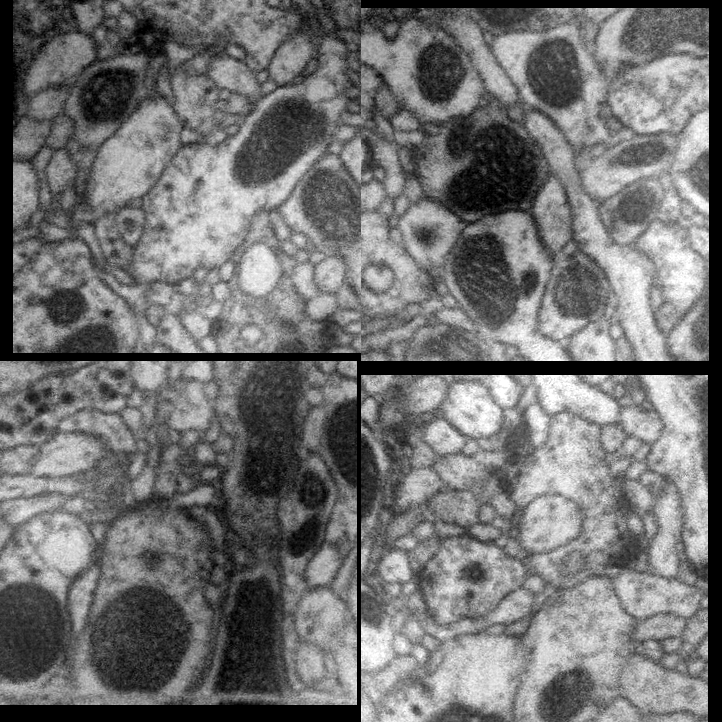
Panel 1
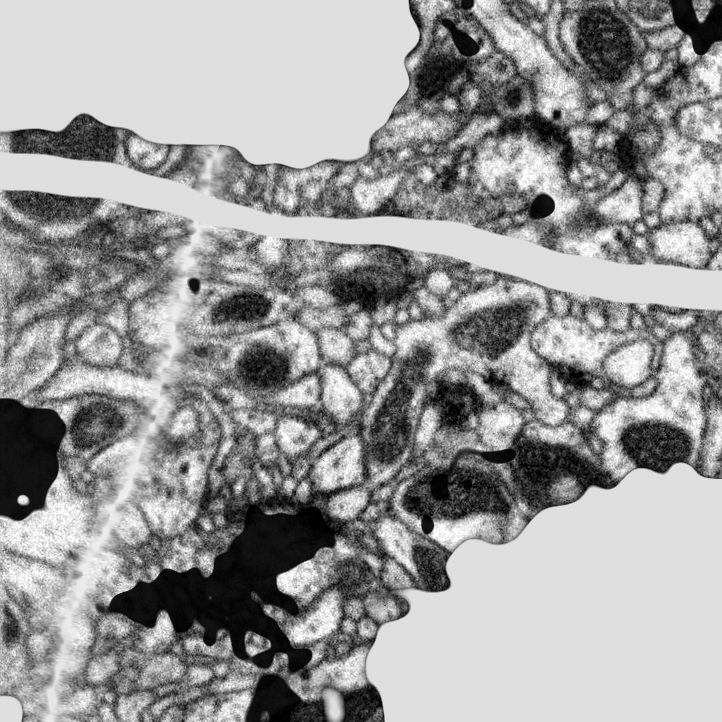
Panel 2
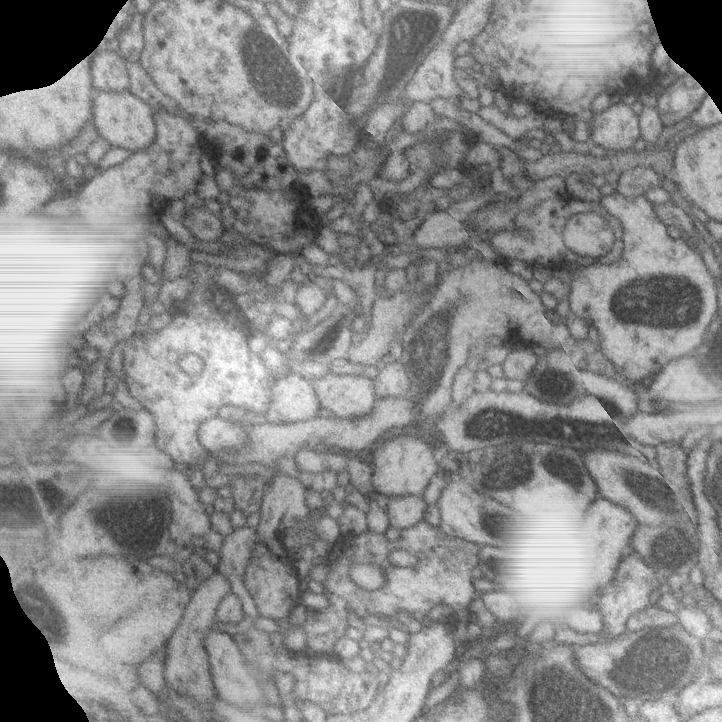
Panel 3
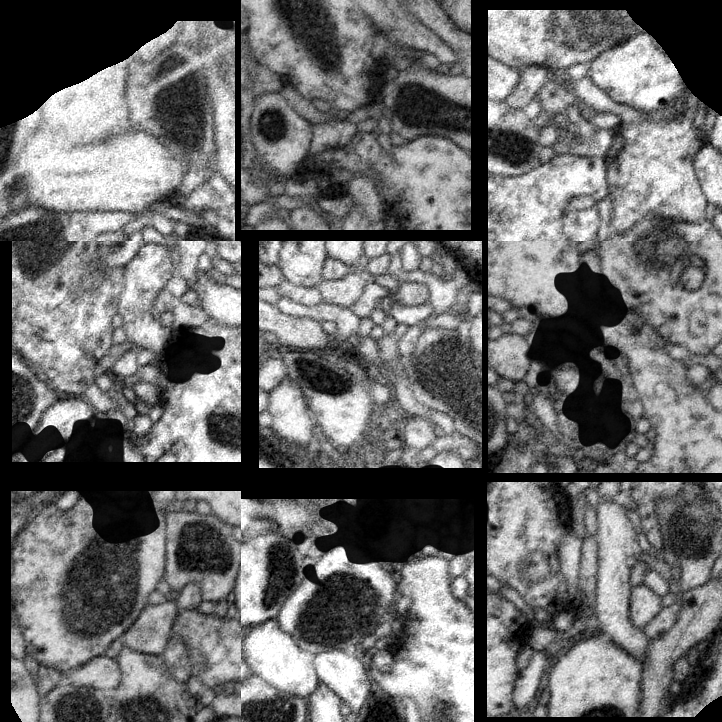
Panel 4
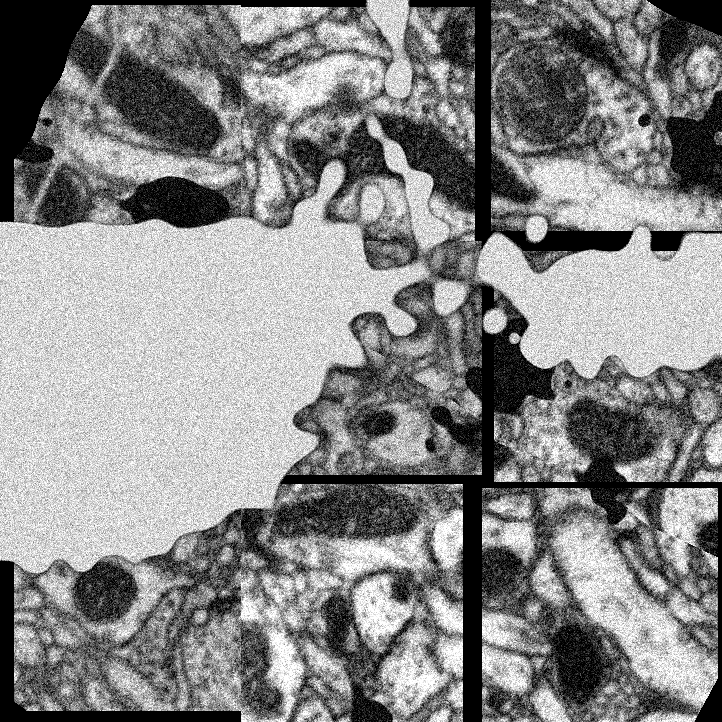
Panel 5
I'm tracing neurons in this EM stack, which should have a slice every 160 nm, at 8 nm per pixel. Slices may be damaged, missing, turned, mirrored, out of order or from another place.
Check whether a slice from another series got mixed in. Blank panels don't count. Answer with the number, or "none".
none

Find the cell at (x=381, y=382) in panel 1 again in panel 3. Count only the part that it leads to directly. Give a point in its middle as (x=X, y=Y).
(x=393, y=380)

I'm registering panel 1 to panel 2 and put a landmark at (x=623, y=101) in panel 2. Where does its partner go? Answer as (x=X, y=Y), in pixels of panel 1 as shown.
(x=150, y=93)

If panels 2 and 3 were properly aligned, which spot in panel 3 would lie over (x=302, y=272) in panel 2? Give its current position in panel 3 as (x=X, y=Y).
(x=285, y=322)

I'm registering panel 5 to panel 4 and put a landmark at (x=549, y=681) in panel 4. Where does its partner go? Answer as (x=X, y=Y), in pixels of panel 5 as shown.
(x=699, y=562)

